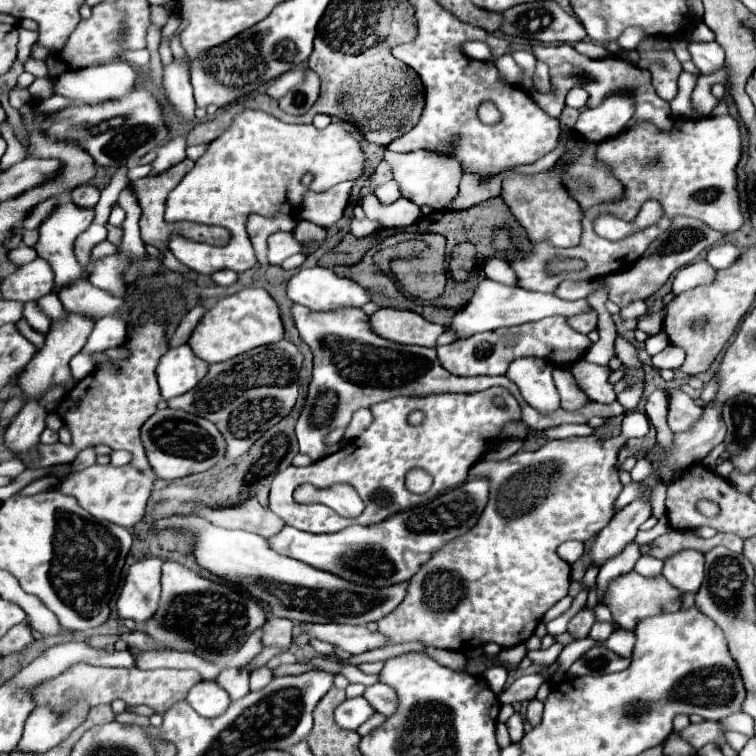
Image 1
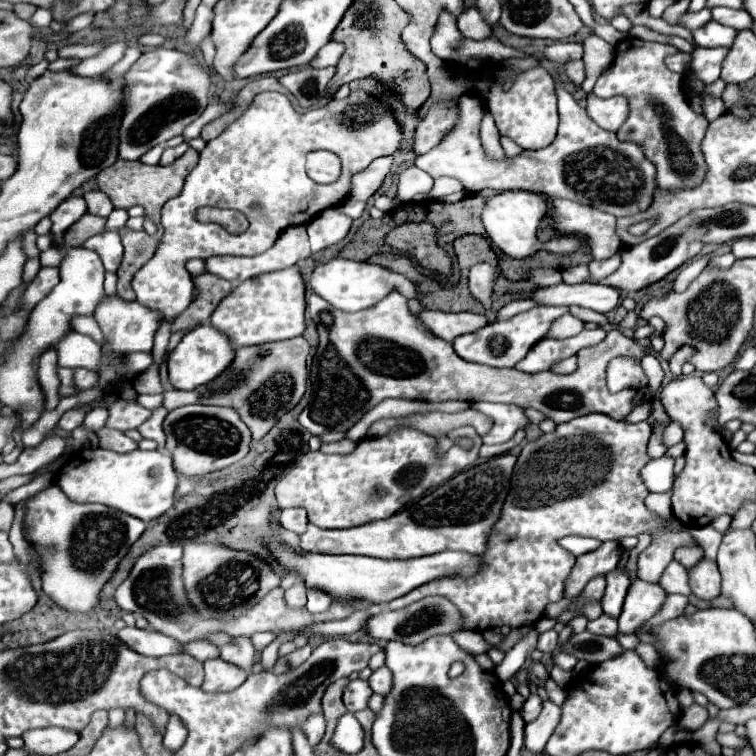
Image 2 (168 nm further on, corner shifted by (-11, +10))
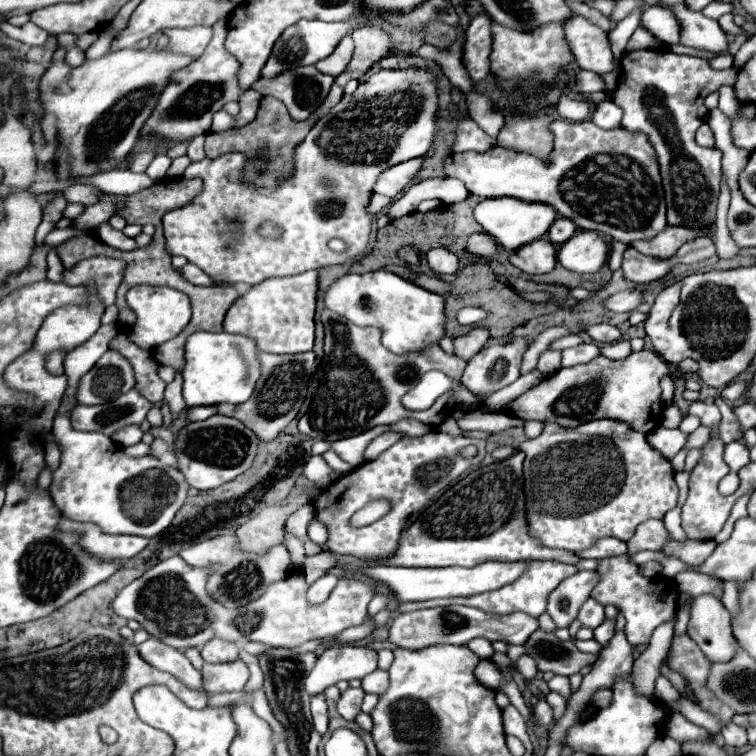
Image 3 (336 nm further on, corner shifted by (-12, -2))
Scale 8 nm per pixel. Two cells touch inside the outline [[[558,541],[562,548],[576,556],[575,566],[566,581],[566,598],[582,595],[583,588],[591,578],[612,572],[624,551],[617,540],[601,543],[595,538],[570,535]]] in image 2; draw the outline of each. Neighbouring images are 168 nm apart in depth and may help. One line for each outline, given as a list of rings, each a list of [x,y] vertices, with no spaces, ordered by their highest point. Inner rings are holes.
[[[570,535],[558,540],[559,545],[572,553],[572,556],[582,556],[594,551],[601,546],[601,542],[595,538]]]
[[[609,540],[594,551],[577,556],[575,566],[567,577],[565,597],[582,595],[583,588],[591,578],[612,572],[618,566],[623,551],[617,540]]]

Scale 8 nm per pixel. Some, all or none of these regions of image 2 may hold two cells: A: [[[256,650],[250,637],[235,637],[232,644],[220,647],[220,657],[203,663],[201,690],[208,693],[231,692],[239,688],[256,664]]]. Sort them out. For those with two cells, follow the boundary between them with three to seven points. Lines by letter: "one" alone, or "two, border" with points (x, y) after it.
A: two, border (220, 657), (238, 665), (247, 673)

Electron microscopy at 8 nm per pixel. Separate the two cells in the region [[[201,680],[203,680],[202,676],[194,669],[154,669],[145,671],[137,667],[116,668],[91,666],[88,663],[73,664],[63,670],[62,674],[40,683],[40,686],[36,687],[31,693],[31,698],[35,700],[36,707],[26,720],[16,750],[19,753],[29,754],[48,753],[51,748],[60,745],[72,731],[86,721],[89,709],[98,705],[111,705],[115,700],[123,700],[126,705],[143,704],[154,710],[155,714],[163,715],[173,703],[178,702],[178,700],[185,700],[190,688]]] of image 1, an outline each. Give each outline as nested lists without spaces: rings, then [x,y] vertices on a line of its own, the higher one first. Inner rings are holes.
[[[76,663],[62,674],[49,679],[36,687],[31,693],[36,707],[49,708],[57,717],[65,717],[79,704],[88,705],[89,709],[98,705],[111,705],[115,700],[123,700],[126,705],[144,705],[163,715],[168,707],[178,700],[185,700],[188,692],[202,676],[194,669],[154,669],[142,670],[137,667],[100,667],[88,663]]]
[[[79,704],[65,717],[57,717],[49,708],[38,708],[29,714],[16,750],[19,753],[43,754],[60,745],[89,714],[86,704]]]

